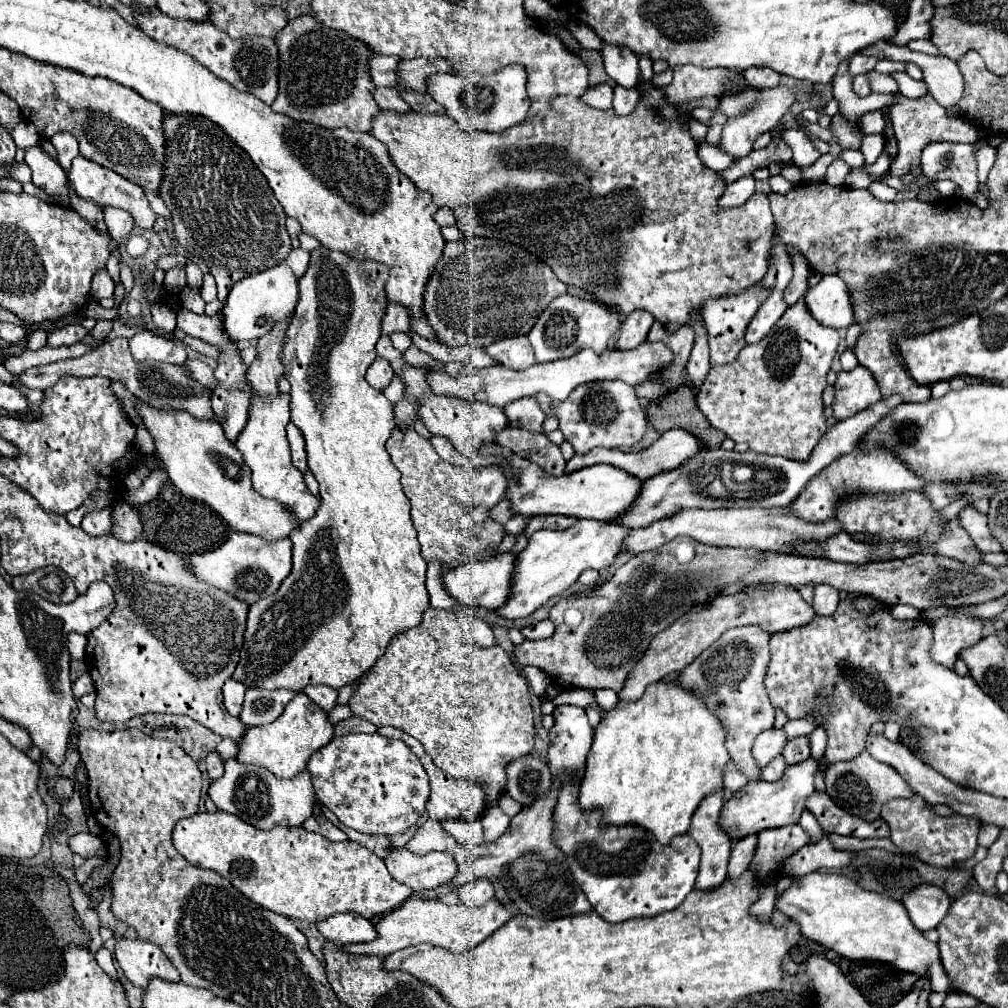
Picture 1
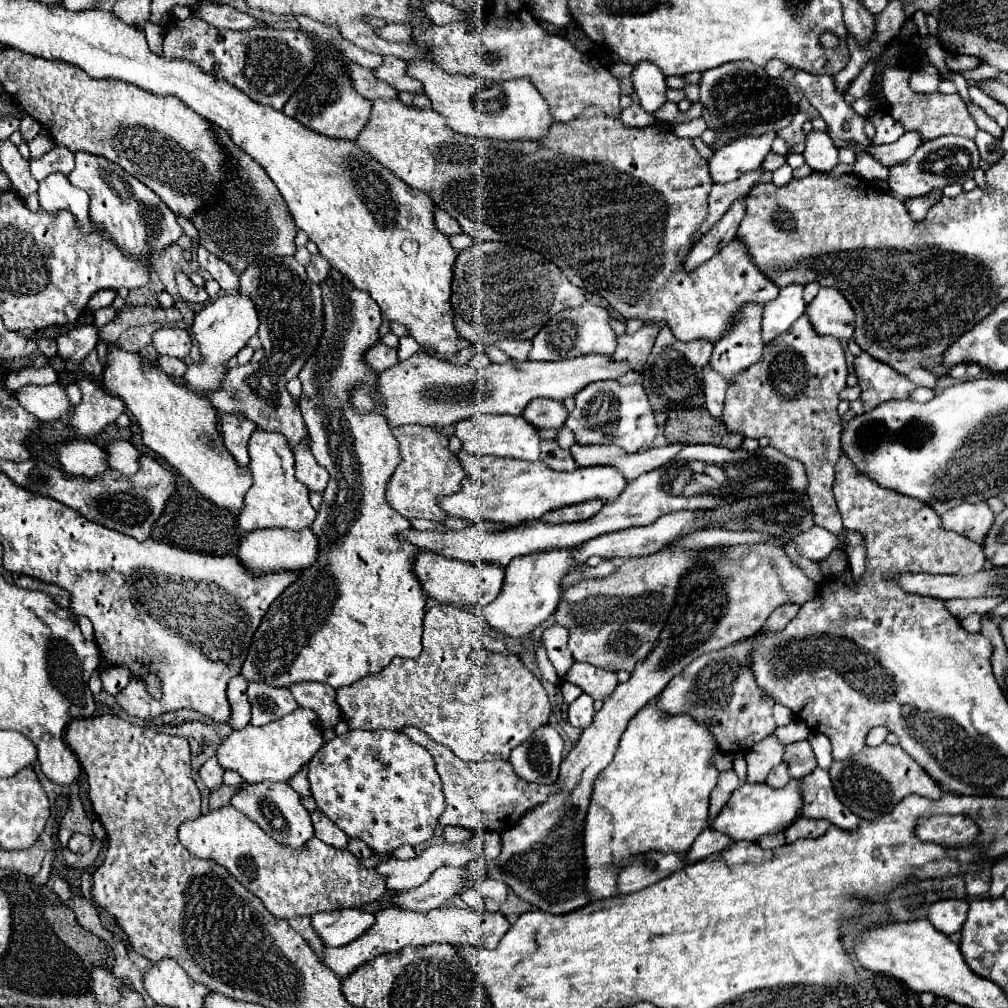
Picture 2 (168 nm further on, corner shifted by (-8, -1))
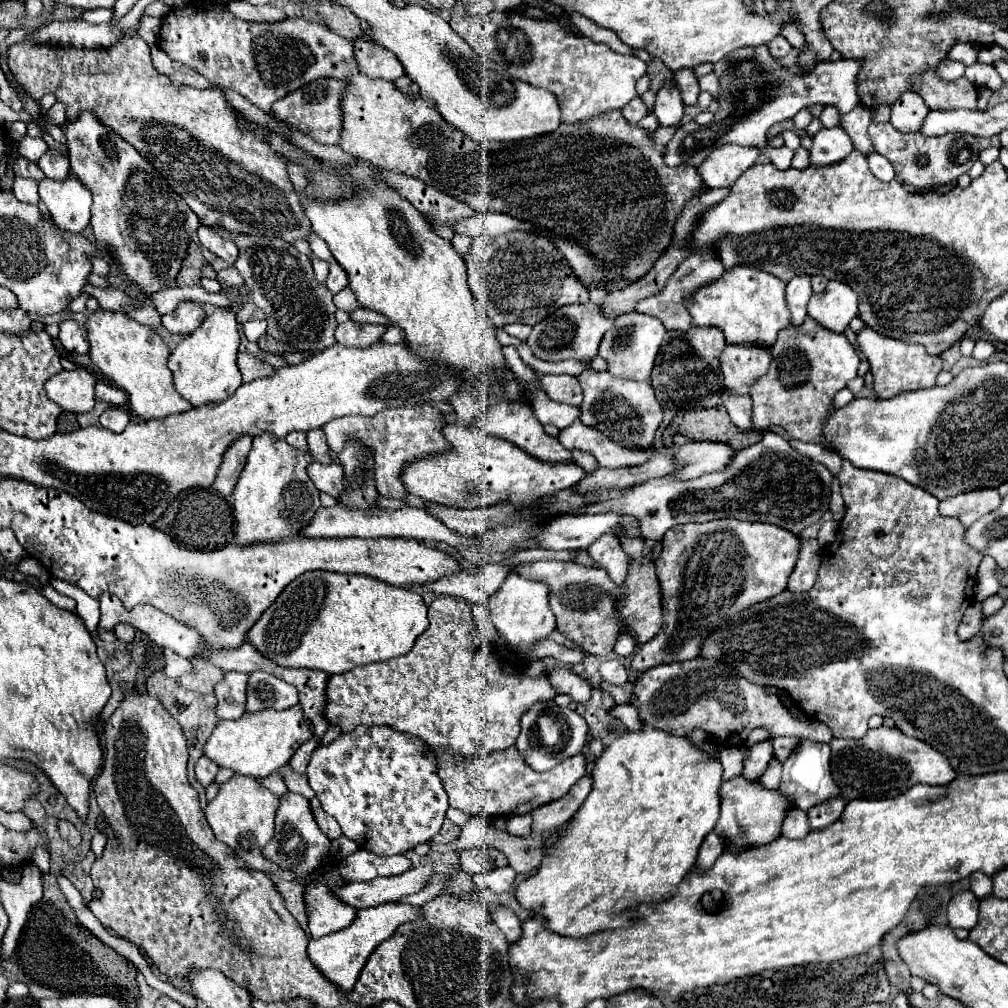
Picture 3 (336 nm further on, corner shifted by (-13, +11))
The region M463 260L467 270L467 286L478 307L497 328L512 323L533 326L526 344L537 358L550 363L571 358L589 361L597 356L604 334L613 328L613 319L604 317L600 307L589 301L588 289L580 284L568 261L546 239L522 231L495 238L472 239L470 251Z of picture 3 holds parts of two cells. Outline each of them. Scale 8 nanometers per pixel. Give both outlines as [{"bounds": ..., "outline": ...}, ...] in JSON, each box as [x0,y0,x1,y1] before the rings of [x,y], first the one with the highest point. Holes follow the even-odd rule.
[{"bounds":[463,231,589,328],"outline":[[[514,231],[495,238],[472,239],[470,251],[463,260],[467,270],[467,286],[472,297],[497,328],[512,323],[534,327],[560,307],[589,302],[588,289],[580,284],[580,280],[577,280],[576,275],[569,268],[568,261],[561,256],[556,247],[539,236]]]},{"bounds":[526,301,613,363],"outline":[[[590,301],[586,304],[569,304],[535,324],[526,344],[537,358],[549,363],[571,358],[589,361],[597,356],[604,334],[612,328],[613,319],[604,317],[598,305]]]}]

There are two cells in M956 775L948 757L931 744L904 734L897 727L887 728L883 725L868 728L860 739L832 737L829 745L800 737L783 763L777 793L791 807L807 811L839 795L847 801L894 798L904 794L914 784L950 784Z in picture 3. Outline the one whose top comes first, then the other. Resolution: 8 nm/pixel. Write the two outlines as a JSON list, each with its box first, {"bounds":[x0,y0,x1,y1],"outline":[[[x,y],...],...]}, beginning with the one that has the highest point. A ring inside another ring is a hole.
[{"bounds":[830,726,957,801],"outline":[[[879,726],[867,729],[860,739],[833,738],[830,767],[832,777],[847,801],[854,799],[880,800],[901,796],[914,784],[946,785],[955,780],[957,772],[939,750],[931,744],[908,736],[897,727]]]},{"bounds":[777,737,840,811],"outline":[[[800,737],[796,747],[793,747],[788,759],[783,763],[777,793],[785,798],[791,807],[800,808],[801,811],[807,811],[816,804],[821,804],[825,800],[839,796],[840,790],[832,777],[830,758],[830,745],[816,742],[811,738]]]}]

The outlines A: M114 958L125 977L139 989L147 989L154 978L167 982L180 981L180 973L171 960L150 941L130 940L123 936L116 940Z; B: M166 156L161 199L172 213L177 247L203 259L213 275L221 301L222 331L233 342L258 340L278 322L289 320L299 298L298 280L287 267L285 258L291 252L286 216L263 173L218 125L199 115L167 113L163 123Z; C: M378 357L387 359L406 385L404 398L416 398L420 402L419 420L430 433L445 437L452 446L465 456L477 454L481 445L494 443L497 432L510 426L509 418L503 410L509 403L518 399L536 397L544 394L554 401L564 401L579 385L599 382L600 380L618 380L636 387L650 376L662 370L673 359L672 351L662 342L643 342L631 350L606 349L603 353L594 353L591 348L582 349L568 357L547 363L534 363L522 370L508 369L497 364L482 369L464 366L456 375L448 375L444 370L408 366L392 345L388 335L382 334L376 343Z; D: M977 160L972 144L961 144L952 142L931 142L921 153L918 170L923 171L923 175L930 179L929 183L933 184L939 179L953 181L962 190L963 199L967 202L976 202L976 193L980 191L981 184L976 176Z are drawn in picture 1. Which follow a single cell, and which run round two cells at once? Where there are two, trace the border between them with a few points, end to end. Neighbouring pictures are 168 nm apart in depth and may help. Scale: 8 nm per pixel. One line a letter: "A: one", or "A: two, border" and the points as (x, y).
A: one
B: two, border (283, 262), (281, 261), (269, 268), (241, 278), (228, 290), (224, 304)
C: two, border (426, 368), (425, 379), (427, 387), (435, 394), (486, 402), (502, 409)
D: one

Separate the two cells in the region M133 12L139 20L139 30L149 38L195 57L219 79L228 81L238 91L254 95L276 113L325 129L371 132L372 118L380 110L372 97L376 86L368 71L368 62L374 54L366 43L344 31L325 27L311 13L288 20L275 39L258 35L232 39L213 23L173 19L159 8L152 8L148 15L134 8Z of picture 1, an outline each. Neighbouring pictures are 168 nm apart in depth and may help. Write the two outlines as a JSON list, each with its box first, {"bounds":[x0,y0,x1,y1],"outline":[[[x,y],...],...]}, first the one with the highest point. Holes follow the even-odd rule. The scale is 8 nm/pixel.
[{"bounds":[133,8,280,106],"outline":[[[134,8],[133,12],[139,20],[139,30],[149,38],[195,57],[211,73],[228,81],[238,91],[254,95],[269,106],[275,102],[279,90],[280,56],[274,39],[258,35],[232,39],[227,32],[220,31],[213,23],[173,19],[162,13],[159,8],[152,8],[148,15],[139,13]]]},{"bounds":[270,13,380,132],"outline":[[[311,13],[288,20],[287,25],[279,31],[274,41],[277,43],[280,56],[279,90],[275,102],[270,107],[276,113],[325,129],[347,128],[355,132],[371,132],[372,118],[378,115],[380,107],[372,97],[372,90],[376,86],[371,80],[368,62],[374,54],[366,43],[354,39],[344,31],[325,27],[315,21]]]}]

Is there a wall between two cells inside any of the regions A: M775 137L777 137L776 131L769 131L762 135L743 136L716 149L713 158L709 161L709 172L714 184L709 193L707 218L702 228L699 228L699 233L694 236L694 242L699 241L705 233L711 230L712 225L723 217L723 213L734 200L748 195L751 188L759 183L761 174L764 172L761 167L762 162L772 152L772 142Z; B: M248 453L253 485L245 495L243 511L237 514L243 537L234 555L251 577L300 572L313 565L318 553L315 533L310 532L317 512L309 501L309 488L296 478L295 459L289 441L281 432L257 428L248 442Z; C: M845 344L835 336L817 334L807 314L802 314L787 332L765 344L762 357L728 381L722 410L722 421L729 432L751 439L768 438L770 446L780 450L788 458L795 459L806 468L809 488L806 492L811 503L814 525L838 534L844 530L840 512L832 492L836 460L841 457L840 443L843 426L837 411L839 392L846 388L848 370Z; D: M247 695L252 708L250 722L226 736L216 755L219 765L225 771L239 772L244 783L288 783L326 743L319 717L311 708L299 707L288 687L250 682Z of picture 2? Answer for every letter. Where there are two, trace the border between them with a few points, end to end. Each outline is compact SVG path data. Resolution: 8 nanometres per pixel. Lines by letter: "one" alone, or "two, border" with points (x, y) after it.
A: two, border (760, 167), (742, 173), (736, 179), (724, 183), (714, 183)
B: two, border (309, 527), (306, 526), (301, 529), (275, 526), (263, 527), (252, 529), (243, 534)
C: one
D: two, border (298, 707), (279, 719), (269, 721), (263, 725), (249, 724)

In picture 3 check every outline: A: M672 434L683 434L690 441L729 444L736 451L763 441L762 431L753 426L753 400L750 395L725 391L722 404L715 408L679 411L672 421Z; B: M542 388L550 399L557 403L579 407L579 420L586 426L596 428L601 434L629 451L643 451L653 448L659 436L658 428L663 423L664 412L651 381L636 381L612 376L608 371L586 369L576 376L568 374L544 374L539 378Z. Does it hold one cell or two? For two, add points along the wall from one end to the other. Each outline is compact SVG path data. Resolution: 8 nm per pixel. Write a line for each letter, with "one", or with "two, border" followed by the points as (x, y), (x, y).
A: two, border (722, 403), (735, 425), (743, 431), (754, 429)
B: two, border (579, 377), (578, 380), (582, 391), (580, 407)

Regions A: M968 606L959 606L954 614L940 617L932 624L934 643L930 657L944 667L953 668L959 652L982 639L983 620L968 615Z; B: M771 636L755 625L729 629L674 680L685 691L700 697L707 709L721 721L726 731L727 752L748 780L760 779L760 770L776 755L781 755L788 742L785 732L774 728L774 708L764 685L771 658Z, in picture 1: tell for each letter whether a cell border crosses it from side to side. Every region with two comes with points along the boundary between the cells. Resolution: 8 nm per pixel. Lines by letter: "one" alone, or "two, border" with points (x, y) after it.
A: one
B: two, border (773, 728), (763, 730), (752, 743), (751, 756), (759, 770)

